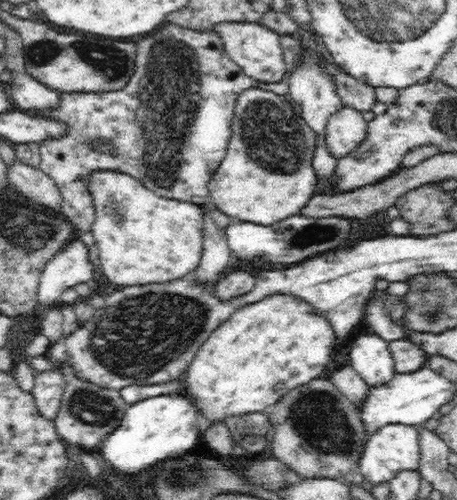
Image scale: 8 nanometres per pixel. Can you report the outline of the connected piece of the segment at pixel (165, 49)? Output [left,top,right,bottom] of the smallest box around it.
[37,24,301,232]

